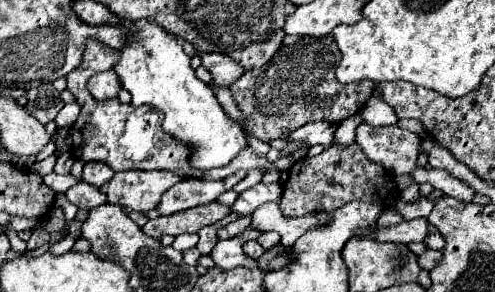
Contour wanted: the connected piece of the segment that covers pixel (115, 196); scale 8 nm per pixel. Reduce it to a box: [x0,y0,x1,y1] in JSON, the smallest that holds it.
[101,171,179,211]

